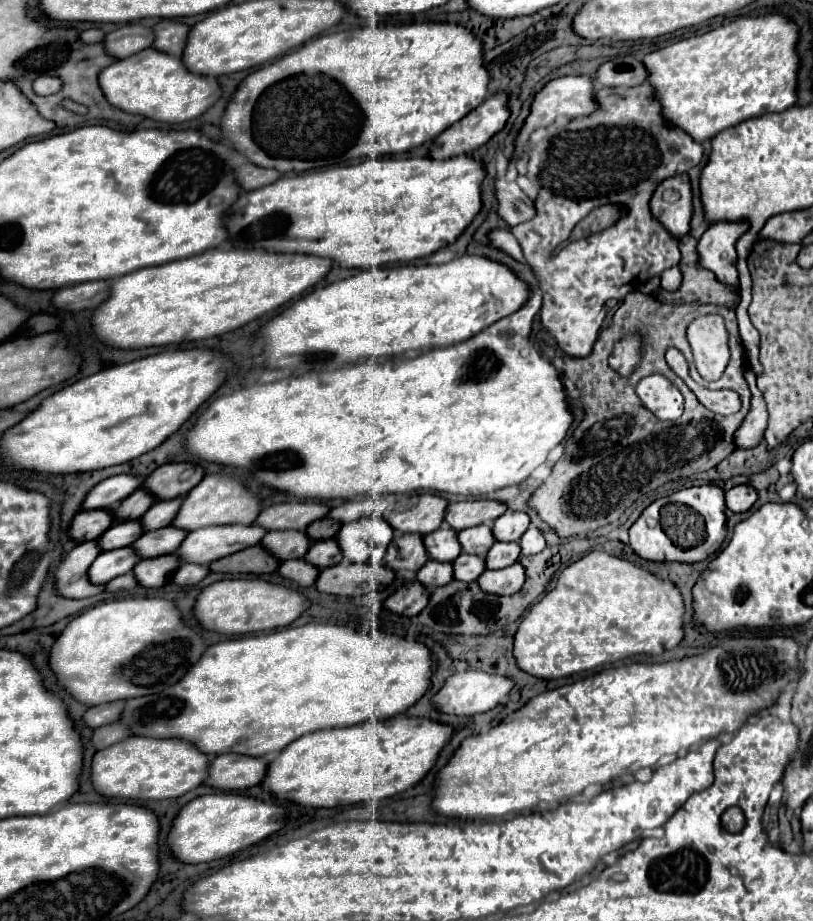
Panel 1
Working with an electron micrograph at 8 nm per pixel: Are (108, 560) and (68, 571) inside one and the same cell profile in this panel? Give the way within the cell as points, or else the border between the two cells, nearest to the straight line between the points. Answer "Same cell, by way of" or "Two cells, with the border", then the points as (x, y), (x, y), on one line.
Two cells, with the border (102, 551), (102, 553), (97, 557), (97, 560), (91, 565), (91, 568), (88, 570), (88, 576), (93, 583), (106, 584)

